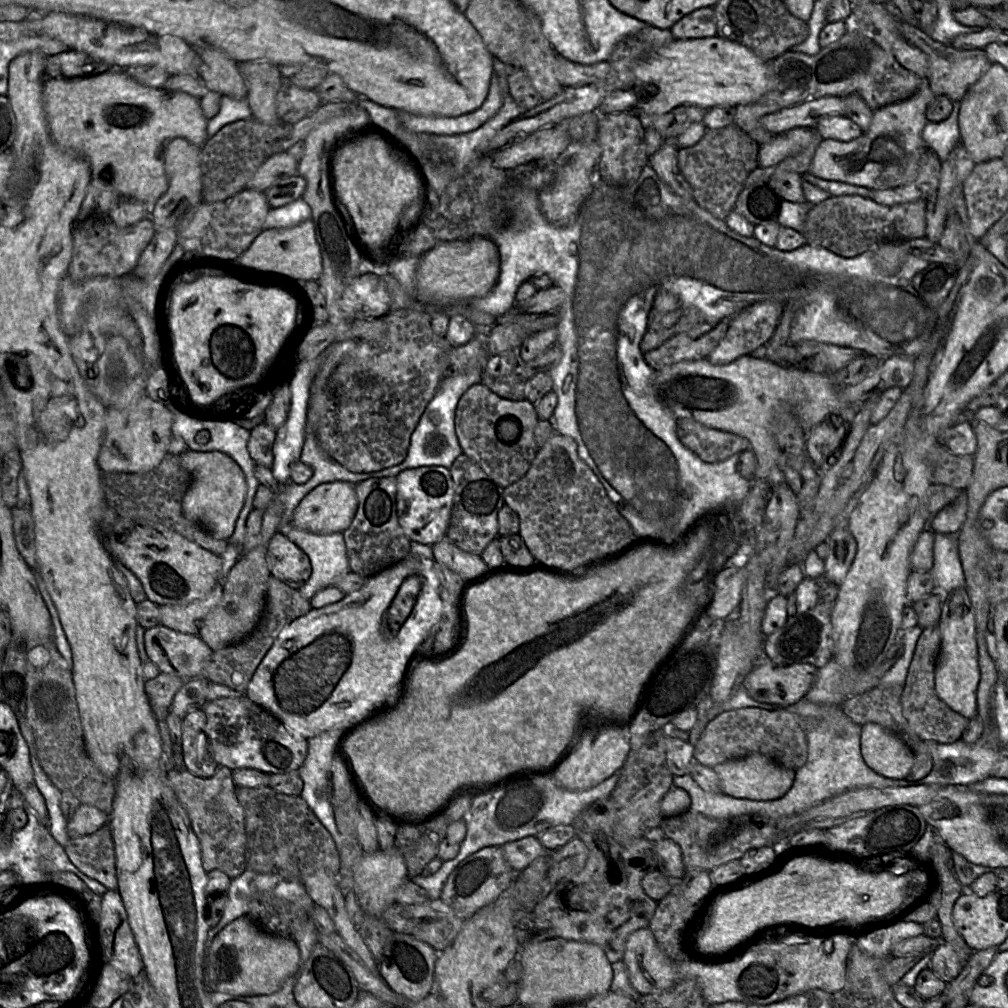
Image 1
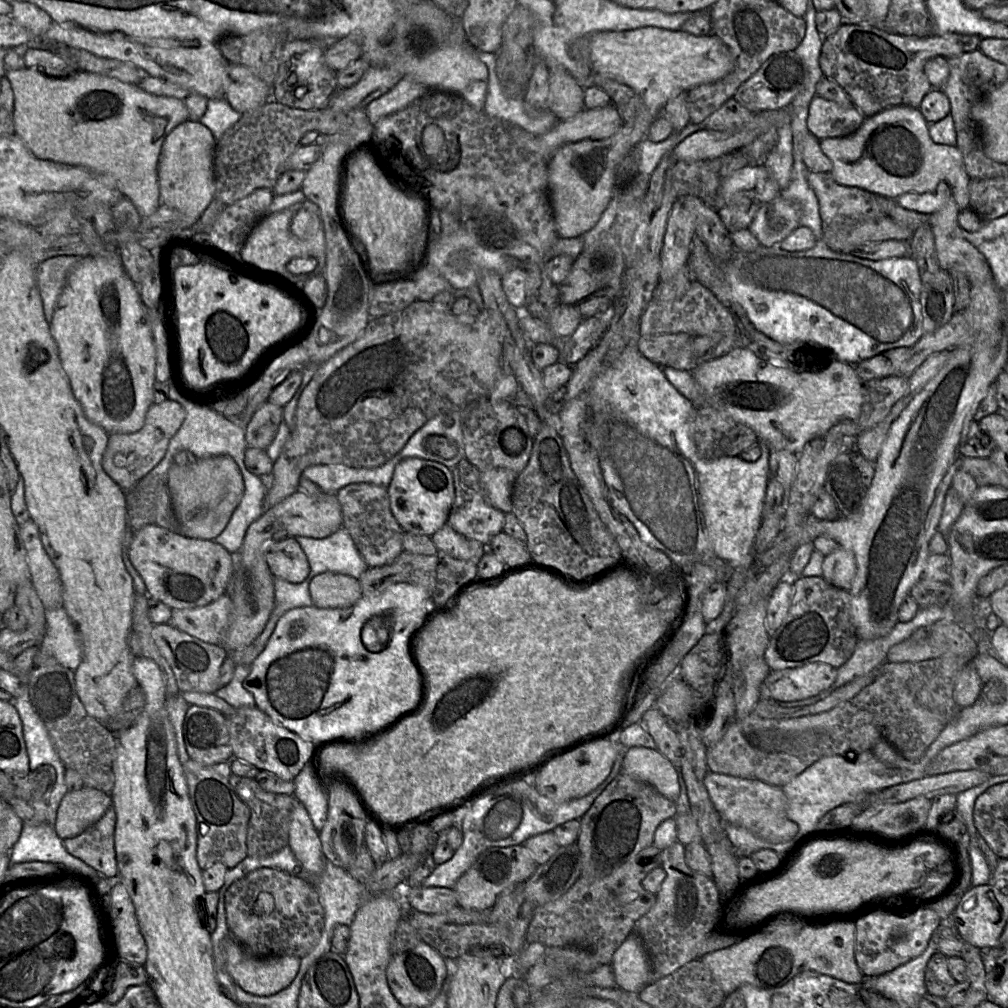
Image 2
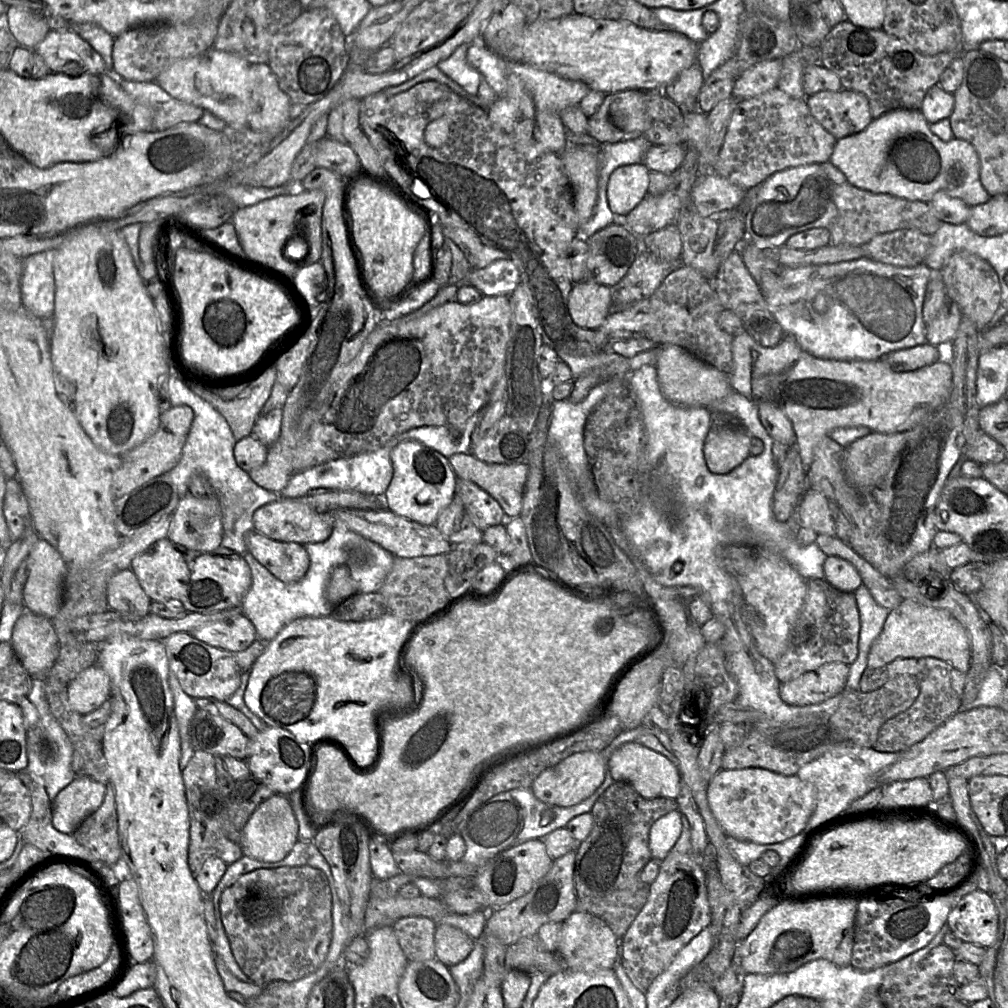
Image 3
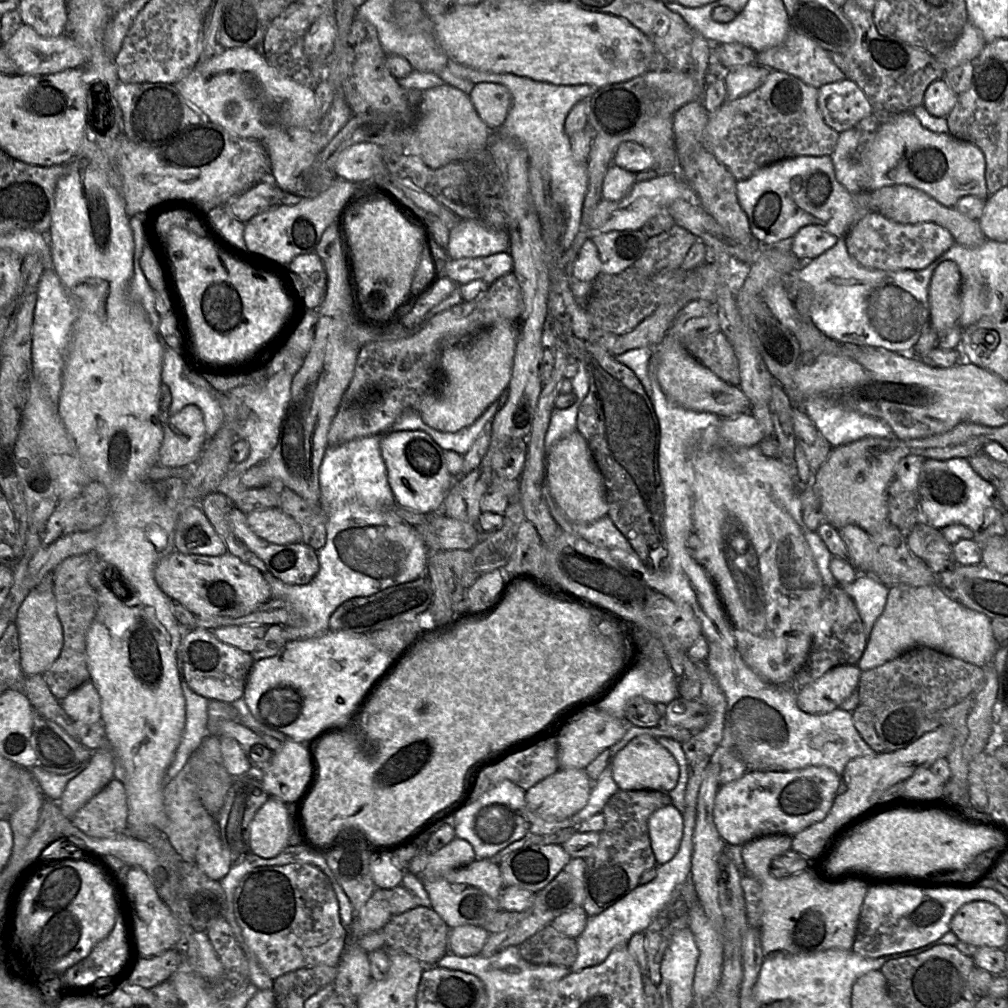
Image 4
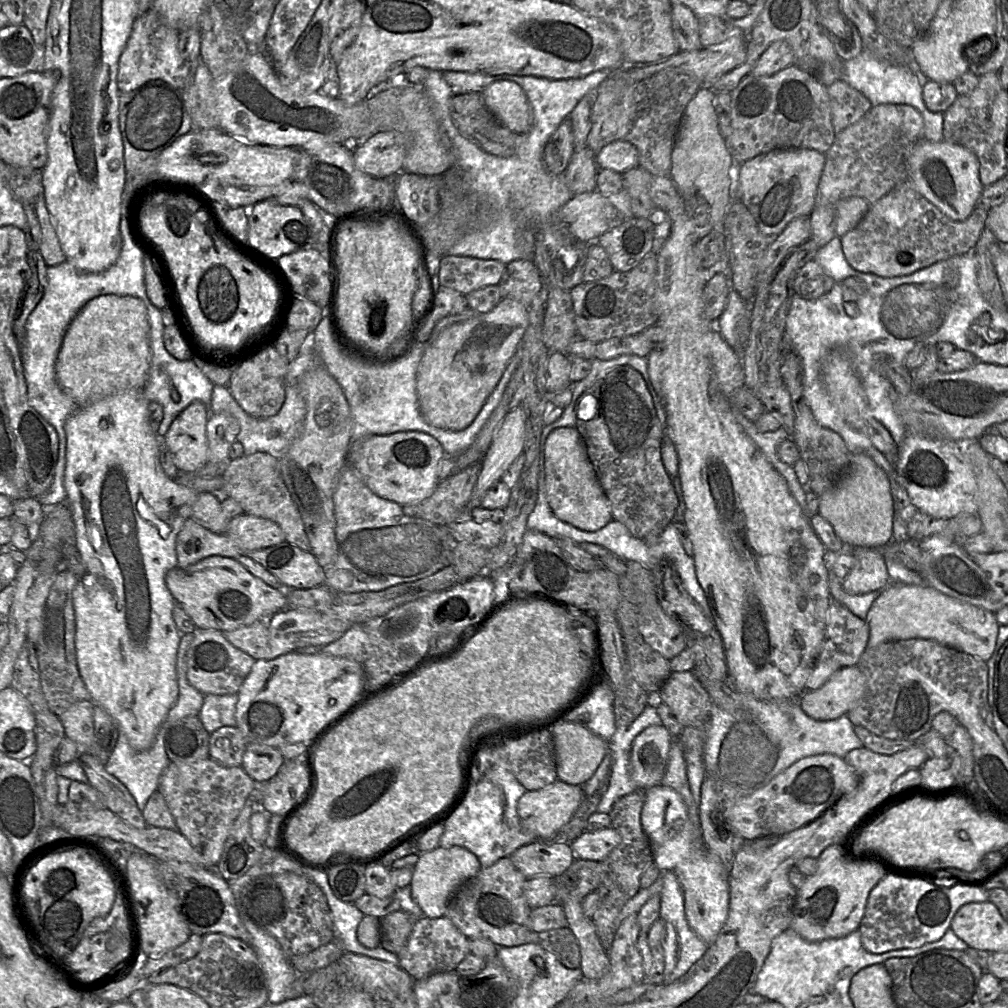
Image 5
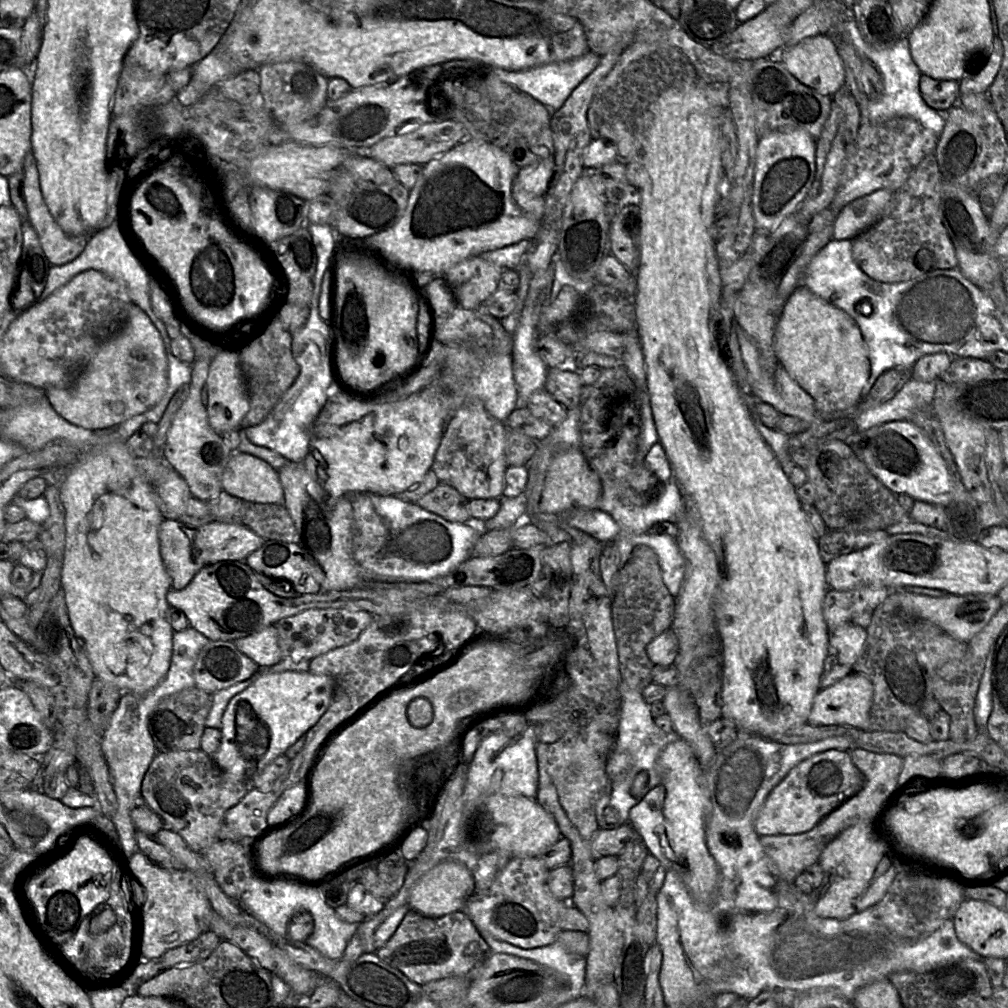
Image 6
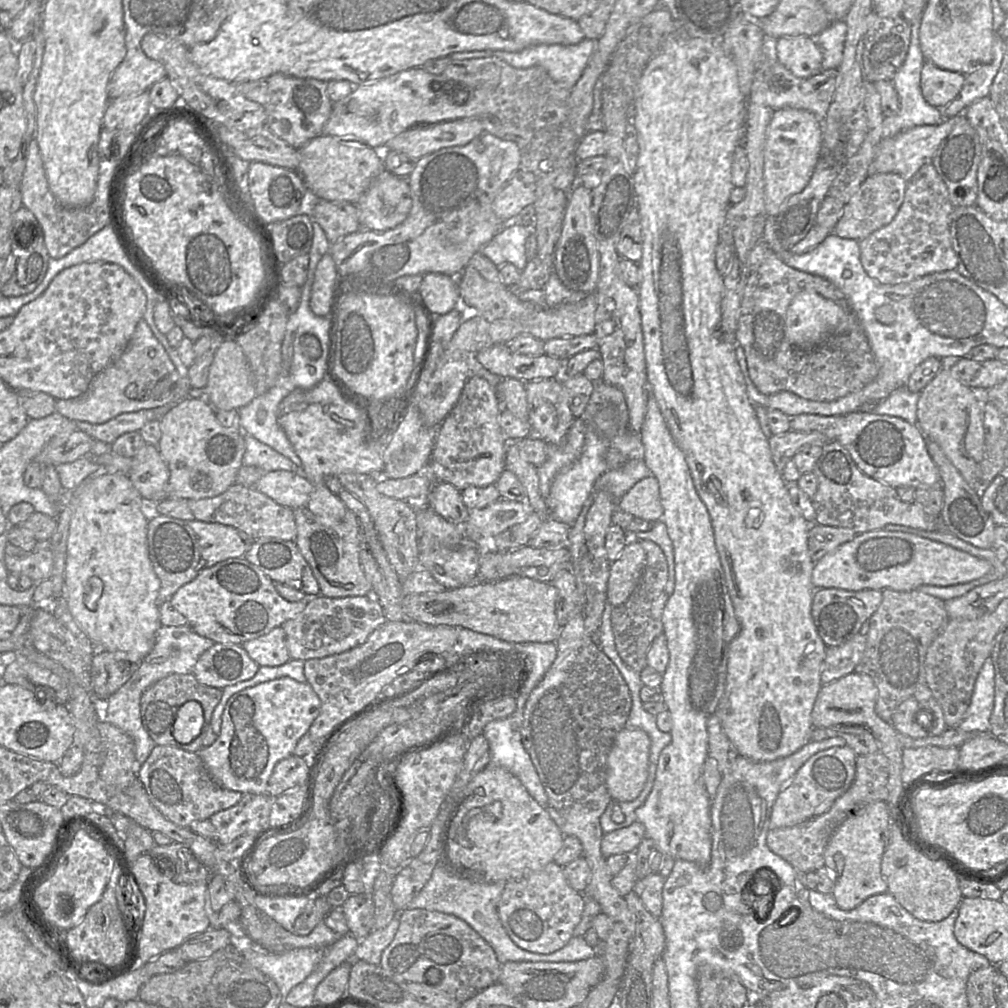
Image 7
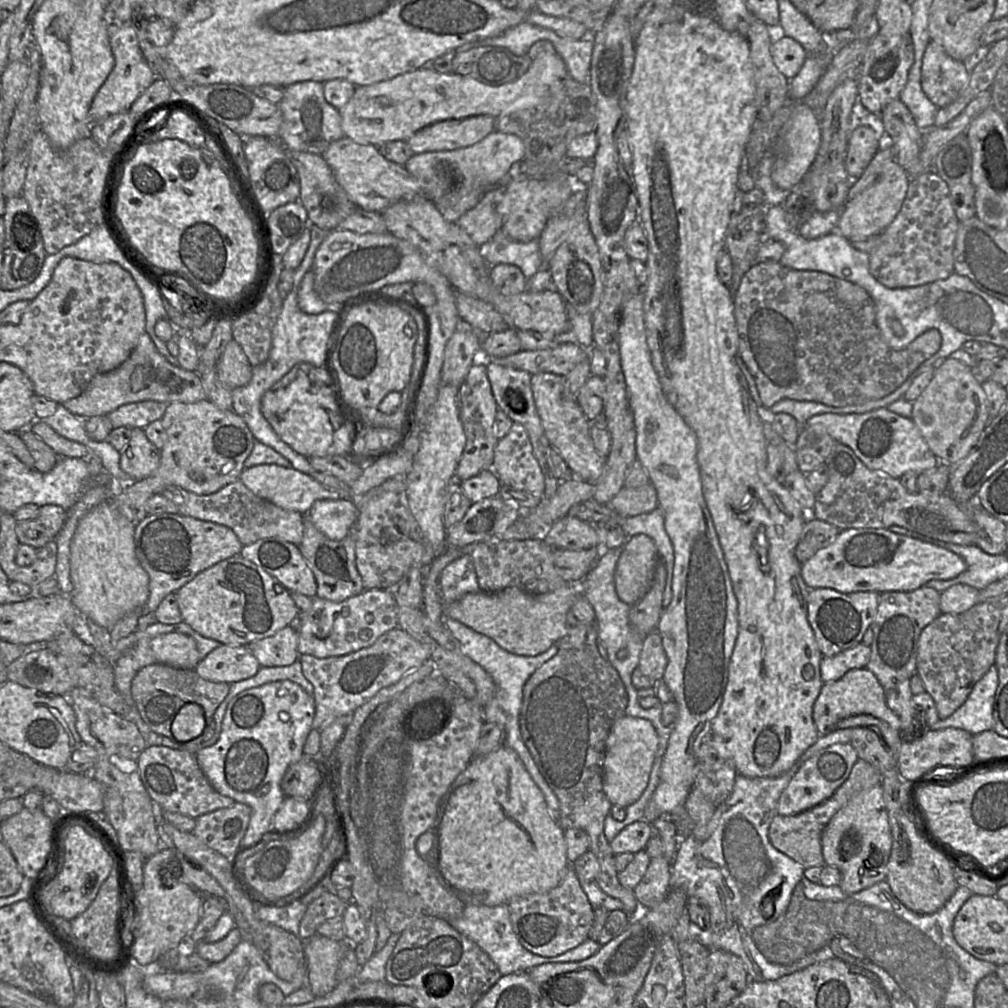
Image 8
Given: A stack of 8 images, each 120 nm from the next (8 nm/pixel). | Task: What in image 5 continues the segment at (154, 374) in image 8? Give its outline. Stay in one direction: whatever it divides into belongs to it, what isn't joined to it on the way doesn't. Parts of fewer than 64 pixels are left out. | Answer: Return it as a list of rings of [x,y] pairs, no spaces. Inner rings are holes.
[[[108,294],[98,296],[90,300],[73,319],[65,334],[55,365],[56,378],[59,386],[62,388],[67,396],[69,396],[74,402],[76,402],[77,409],[103,399],[111,398],[112,396],[125,391],[141,391],[148,381],[149,370],[151,366],[151,349],[149,335],[150,323],[148,319],[147,309],[144,302],[140,298],[134,296],[118,296]]]

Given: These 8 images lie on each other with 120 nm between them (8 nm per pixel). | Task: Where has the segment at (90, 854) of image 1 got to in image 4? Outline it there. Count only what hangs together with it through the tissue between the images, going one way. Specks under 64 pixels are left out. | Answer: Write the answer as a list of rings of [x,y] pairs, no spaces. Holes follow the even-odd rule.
[[[113,778],[70,819],[94,838],[109,838],[127,831],[127,798],[122,782]]]

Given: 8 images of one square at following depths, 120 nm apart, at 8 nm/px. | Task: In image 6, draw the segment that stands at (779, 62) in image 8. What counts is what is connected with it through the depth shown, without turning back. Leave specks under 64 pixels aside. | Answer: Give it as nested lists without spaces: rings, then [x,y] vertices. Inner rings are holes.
[[[828,35],[808,37],[796,45],[781,48],[777,54],[770,57],[779,59],[799,82],[823,95],[833,96],[845,86],[845,66],[834,40]]]

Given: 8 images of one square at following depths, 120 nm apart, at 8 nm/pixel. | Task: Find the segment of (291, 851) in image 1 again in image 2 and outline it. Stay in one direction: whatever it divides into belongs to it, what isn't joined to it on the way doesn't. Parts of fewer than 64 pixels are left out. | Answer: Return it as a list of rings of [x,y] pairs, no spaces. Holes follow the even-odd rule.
[[[231,774],[229,782],[238,797],[250,810],[247,833],[248,855],[266,857],[289,845],[289,824],[293,809],[300,803],[294,795],[276,794],[263,790],[255,778]]]

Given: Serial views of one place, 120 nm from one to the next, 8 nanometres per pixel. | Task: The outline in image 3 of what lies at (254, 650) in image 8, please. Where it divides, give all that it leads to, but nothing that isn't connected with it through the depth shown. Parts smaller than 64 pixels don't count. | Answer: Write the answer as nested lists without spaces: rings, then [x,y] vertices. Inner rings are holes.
[[[234,609],[231,616],[199,627],[190,634],[211,646],[232,653],[246,650],[257,639],[254,625],[240,609]]]

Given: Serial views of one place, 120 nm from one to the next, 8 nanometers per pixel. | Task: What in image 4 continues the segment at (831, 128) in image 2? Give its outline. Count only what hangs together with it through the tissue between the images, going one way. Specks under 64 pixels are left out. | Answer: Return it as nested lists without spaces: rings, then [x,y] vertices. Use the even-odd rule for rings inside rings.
[[[847,78],[818,88],[818,108],[824,122],[839,134],[873,113],[864,92]]]

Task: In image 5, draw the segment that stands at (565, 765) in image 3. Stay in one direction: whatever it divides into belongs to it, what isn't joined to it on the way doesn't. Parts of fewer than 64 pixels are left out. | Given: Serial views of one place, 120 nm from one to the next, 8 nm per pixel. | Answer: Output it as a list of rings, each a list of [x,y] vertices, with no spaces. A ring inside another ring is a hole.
[[[557,779],[542,789],[526,791],[518,800],[517,813],[522,824],[535,833],[537,840],[551,840],[574,815],[583,797],[582,786]]]

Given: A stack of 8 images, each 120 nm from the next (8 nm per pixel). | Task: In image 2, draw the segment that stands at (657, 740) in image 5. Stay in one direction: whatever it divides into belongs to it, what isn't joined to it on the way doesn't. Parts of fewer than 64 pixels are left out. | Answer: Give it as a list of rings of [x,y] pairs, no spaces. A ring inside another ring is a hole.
[[[625,748],[620,772],[651,785],[669,800],[679,798],[679,771],[657,749]]]

